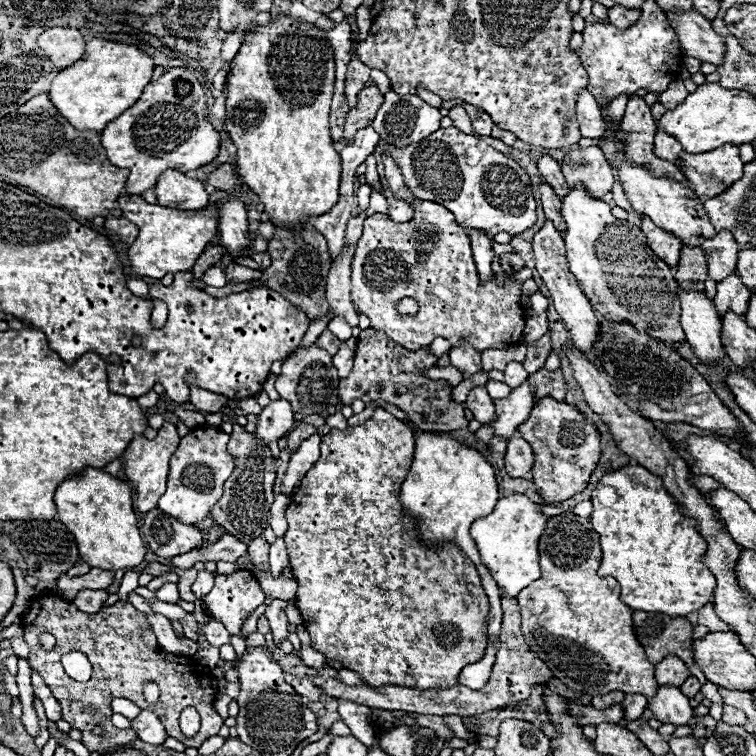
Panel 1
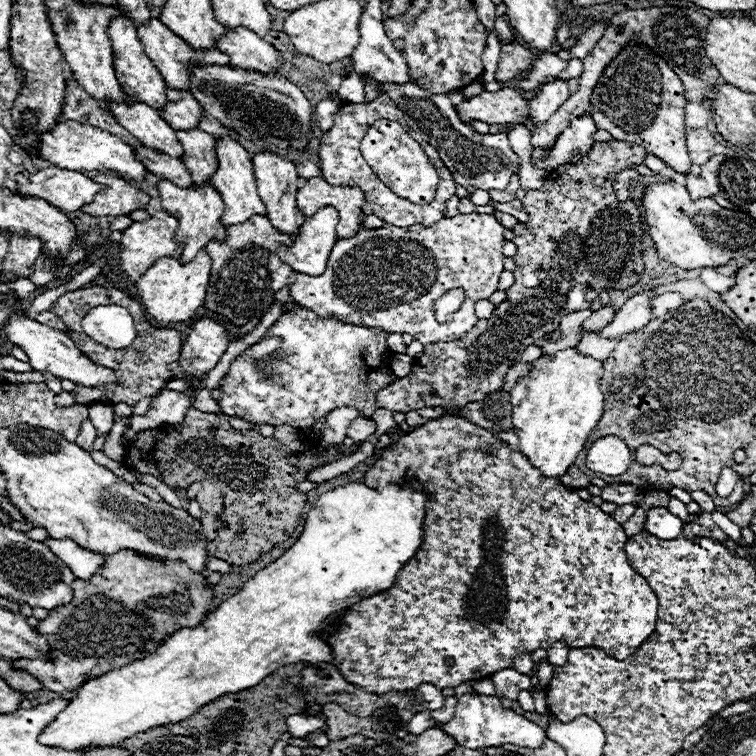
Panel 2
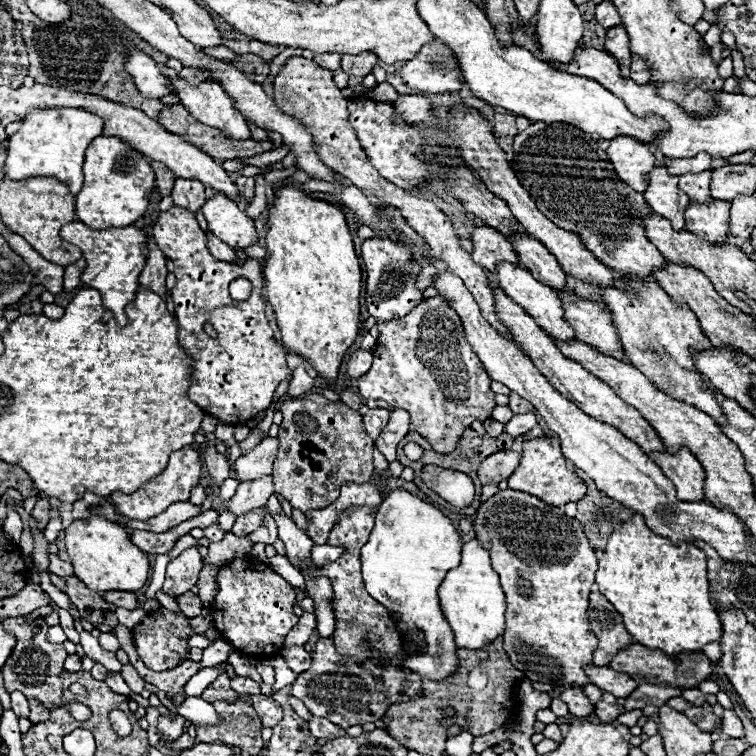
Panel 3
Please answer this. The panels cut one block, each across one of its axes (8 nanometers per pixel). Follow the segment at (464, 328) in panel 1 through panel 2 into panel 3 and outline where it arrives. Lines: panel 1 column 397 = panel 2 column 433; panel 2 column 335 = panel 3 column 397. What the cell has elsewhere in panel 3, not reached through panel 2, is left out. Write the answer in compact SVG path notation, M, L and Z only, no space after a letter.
M370 238L362 242L362 260L368 272L368 286L366 286L366 306L370 316L376 320L394 320L408 314L418 302L422 302L422 290L414 286L418 276L418 266L412 262L410 250L398 246L392 240Z

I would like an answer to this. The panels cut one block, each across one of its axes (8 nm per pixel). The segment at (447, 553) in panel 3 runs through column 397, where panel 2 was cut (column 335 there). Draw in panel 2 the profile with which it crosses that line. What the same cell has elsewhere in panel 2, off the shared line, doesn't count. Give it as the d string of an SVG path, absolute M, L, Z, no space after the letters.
M354 482L322 494L308 512L302 536L290 550L248 580L238 594L224 600L204 618L202 624L180 628L154 654L142 660L134 660L122 668L114 668L102 676L86 680L86 684L82 684L70 698L66 710L62 710L54 722L42 730L38 742L52 748L56 746L80 752L116 748L138 732L182 722L196 714L198 708L224 694L252 688L282 666L296 662L332 662L332 650L322 638L324 626L334 614L354 604L354 600L344 598L360 594L370 596L394 584L398 570L416 554L418 544L422 542L424 514L426 496L422 490L406 492L400 486L388 486L382 492L376 492Z

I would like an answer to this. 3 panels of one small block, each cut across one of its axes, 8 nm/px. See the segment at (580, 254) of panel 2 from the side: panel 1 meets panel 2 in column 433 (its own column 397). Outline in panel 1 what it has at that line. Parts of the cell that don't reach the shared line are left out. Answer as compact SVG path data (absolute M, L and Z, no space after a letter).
M366 328L358 336L352 372L348 374L348 378L340 380L340 400L348 406L354 398L364 400L366 404L372 400L384 400L404 410L410 422L414 422L420 430L426 432L448 432L468 428L464 408L460 404L454 404L450 398L452 388L446 388L440 382L422 376L422 370L432 368L434 362L436 358L426 348L412 352L386 338L386 334L378 334L378 330L374 328Z

